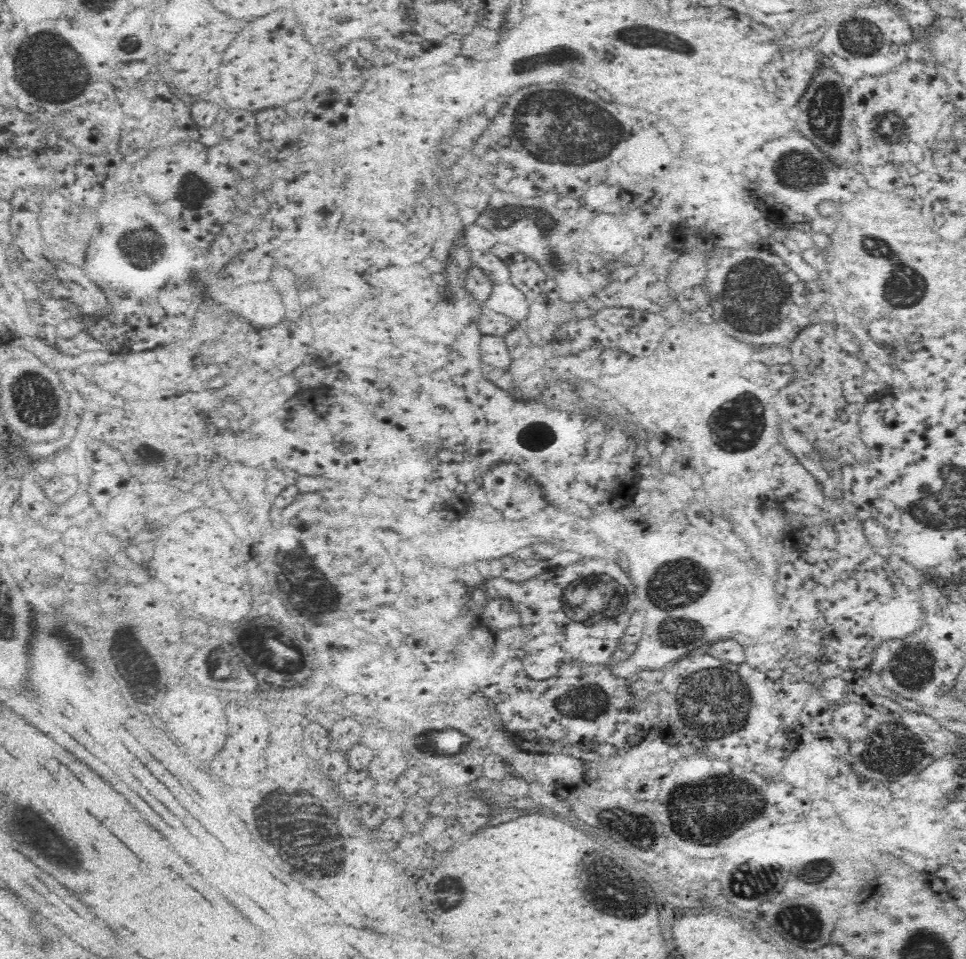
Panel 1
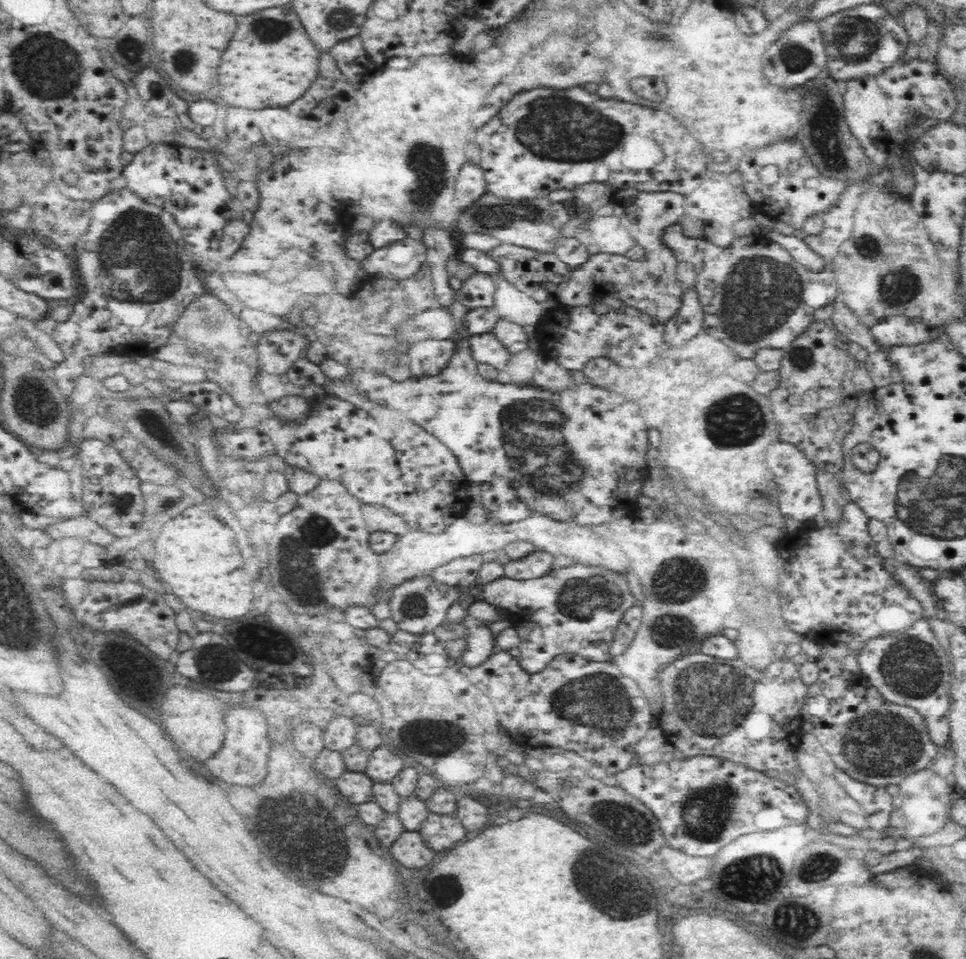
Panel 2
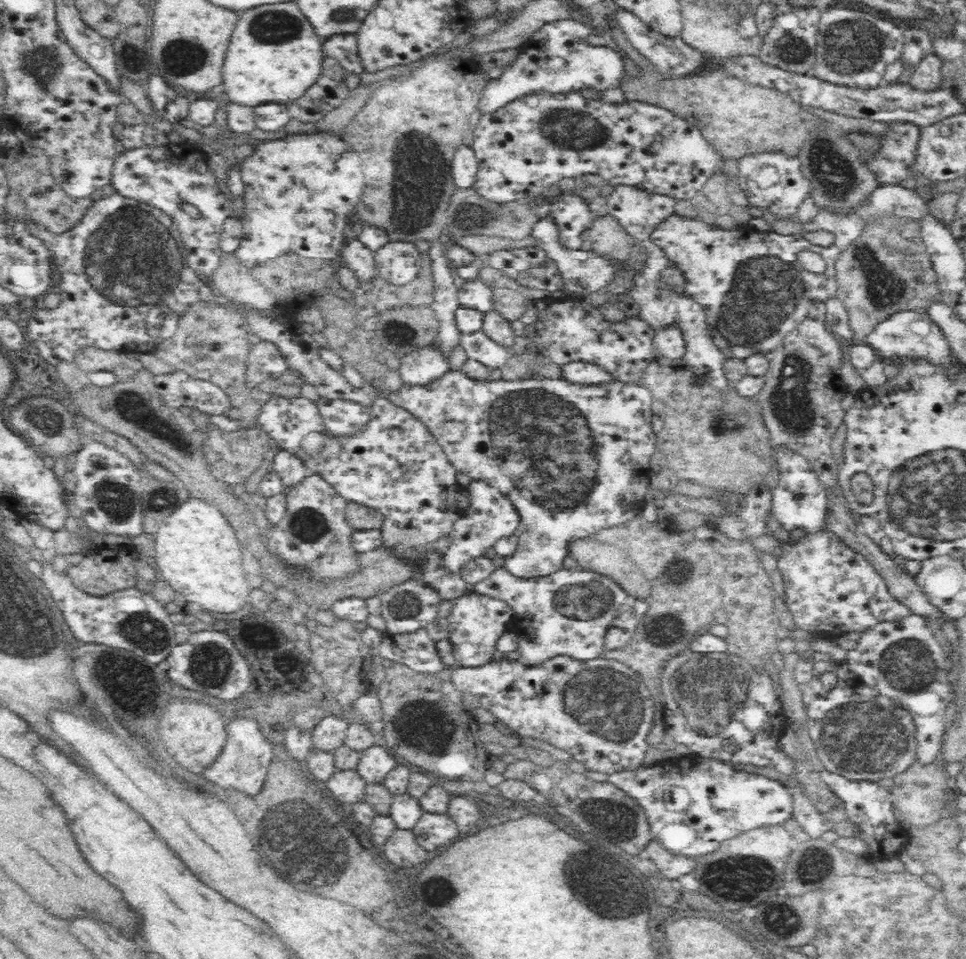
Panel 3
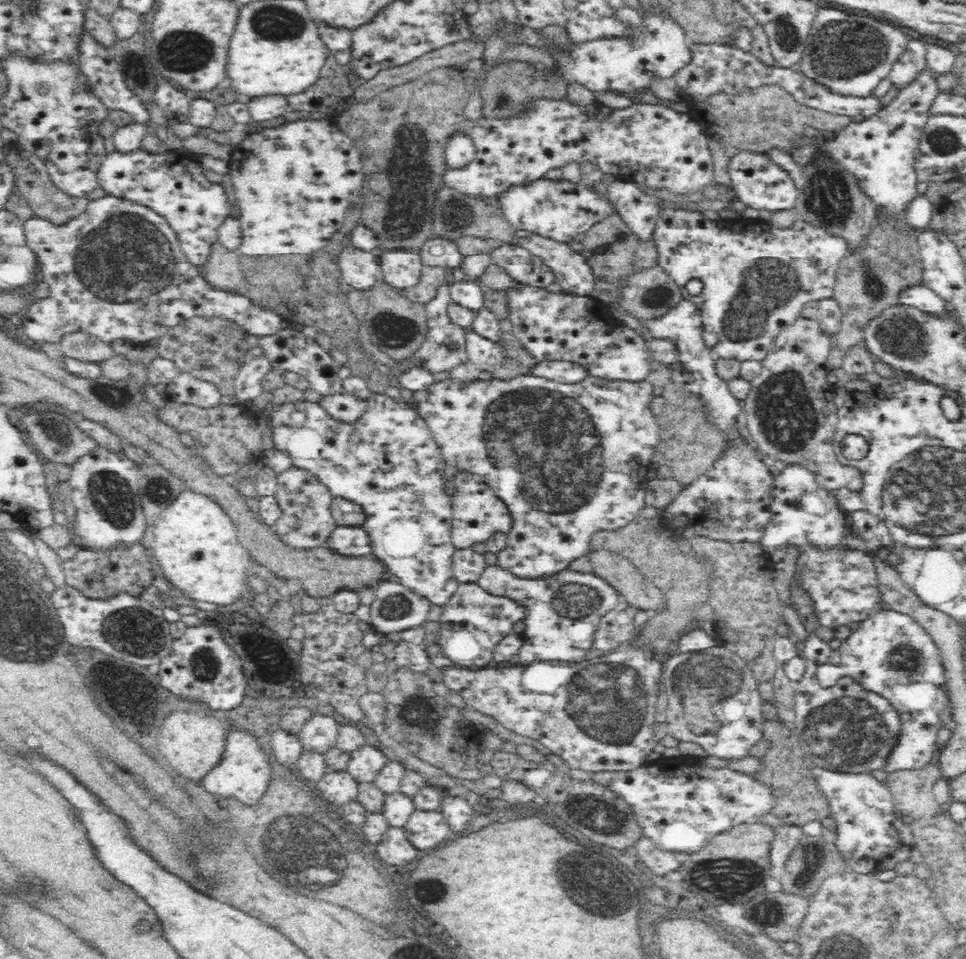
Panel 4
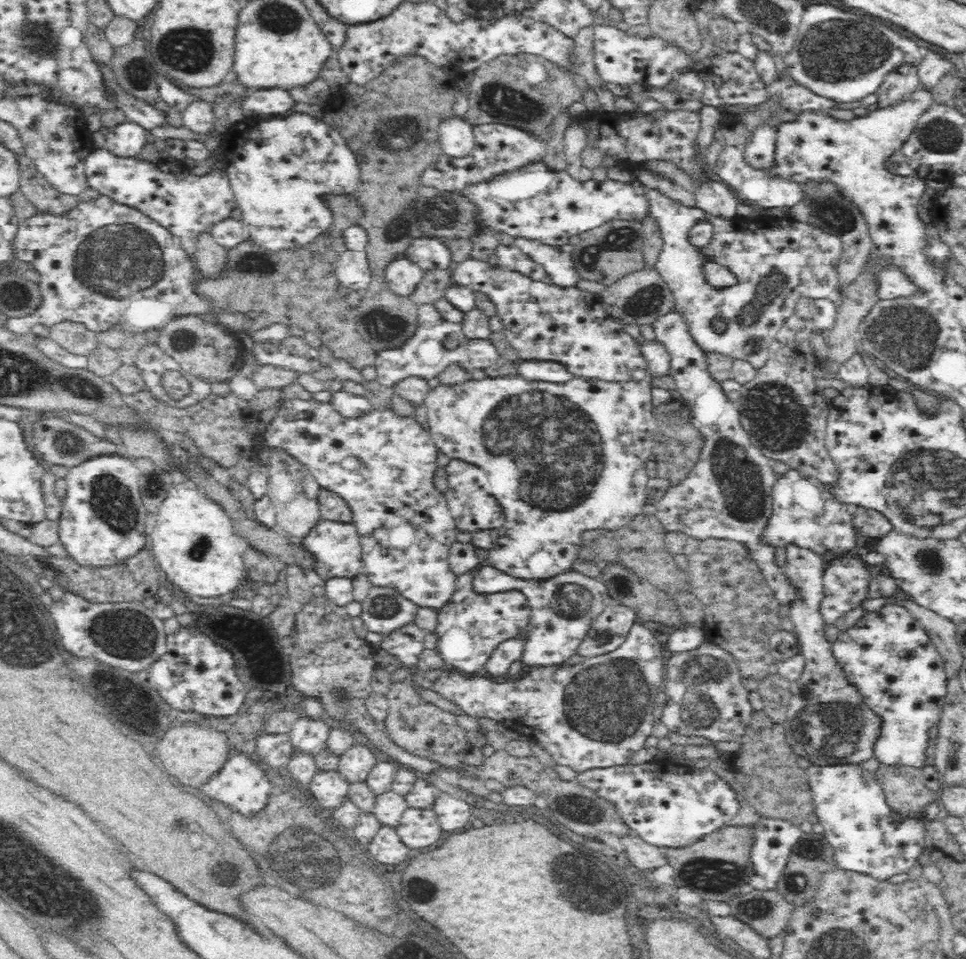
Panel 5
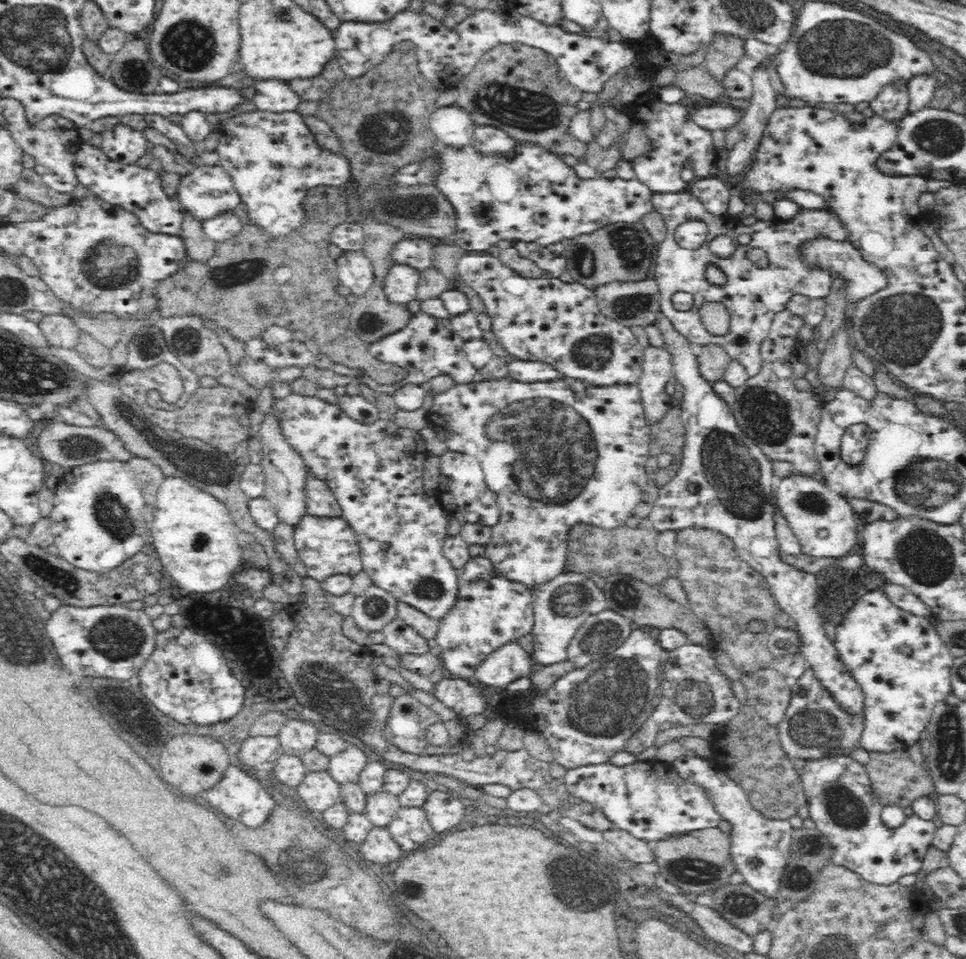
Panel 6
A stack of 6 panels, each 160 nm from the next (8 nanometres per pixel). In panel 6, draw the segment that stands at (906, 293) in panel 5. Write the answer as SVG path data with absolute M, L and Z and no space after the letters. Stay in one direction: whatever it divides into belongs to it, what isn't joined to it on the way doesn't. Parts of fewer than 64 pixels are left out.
M818 238L818 240L808 242L802 248L802 255L804 255L804 261L808 261L808 263L812 263L816 267L826 267L830 271L832 278L846 279L846 293L848 293L846 300L848 303L858 302L862 298L866 298L866 296L872 296L872 294L888 288L889 280L886 271L865 259L864 255L854 248L848 240L834 242L827 240L827 238Z

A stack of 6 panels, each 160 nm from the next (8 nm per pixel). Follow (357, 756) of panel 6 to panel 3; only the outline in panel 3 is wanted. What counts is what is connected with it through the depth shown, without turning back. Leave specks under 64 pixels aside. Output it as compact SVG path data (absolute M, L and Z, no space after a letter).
M382 742L361 751L360 762L355 769L367 783L383 784L386 776L401 763L396 755L391 754Z

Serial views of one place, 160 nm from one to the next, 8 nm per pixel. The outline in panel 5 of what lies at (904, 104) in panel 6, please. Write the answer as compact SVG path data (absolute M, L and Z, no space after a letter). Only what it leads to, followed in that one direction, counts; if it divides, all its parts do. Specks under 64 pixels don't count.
M904 63L884 76L883 82L874 93L877 98L874 108L892 106L896 101L903 100L904 97L915 92L920 86L918 68L919 65L914 63Z

